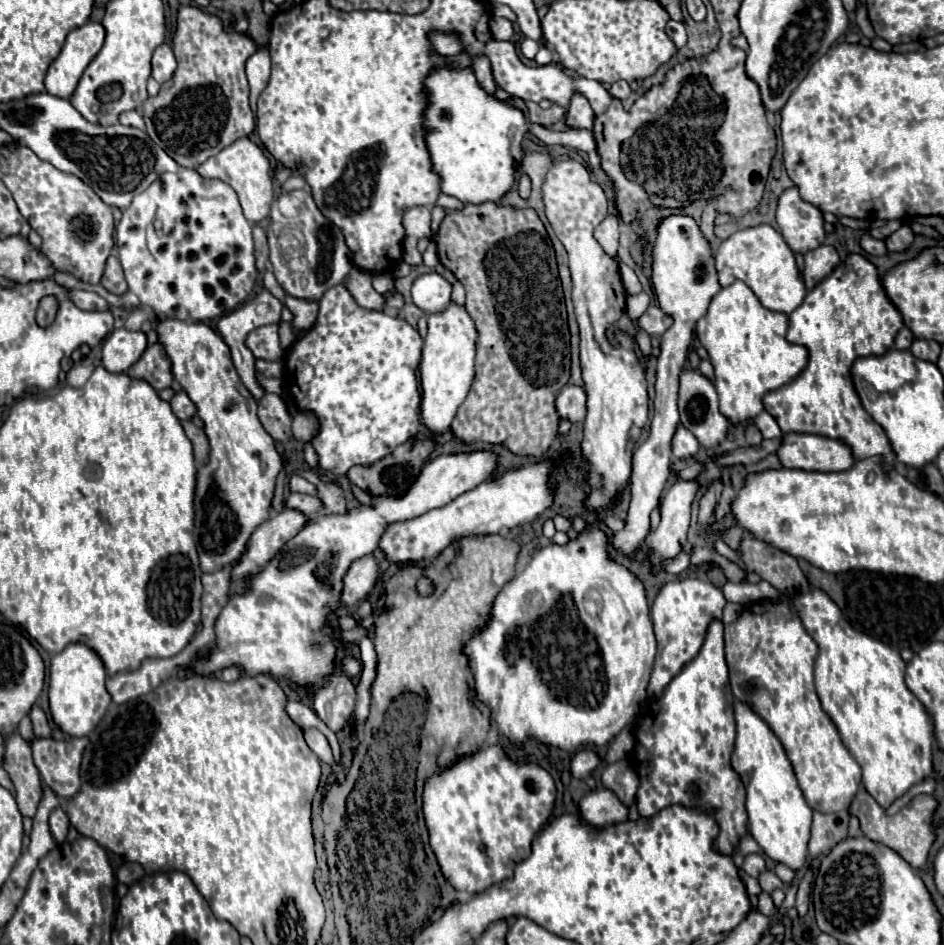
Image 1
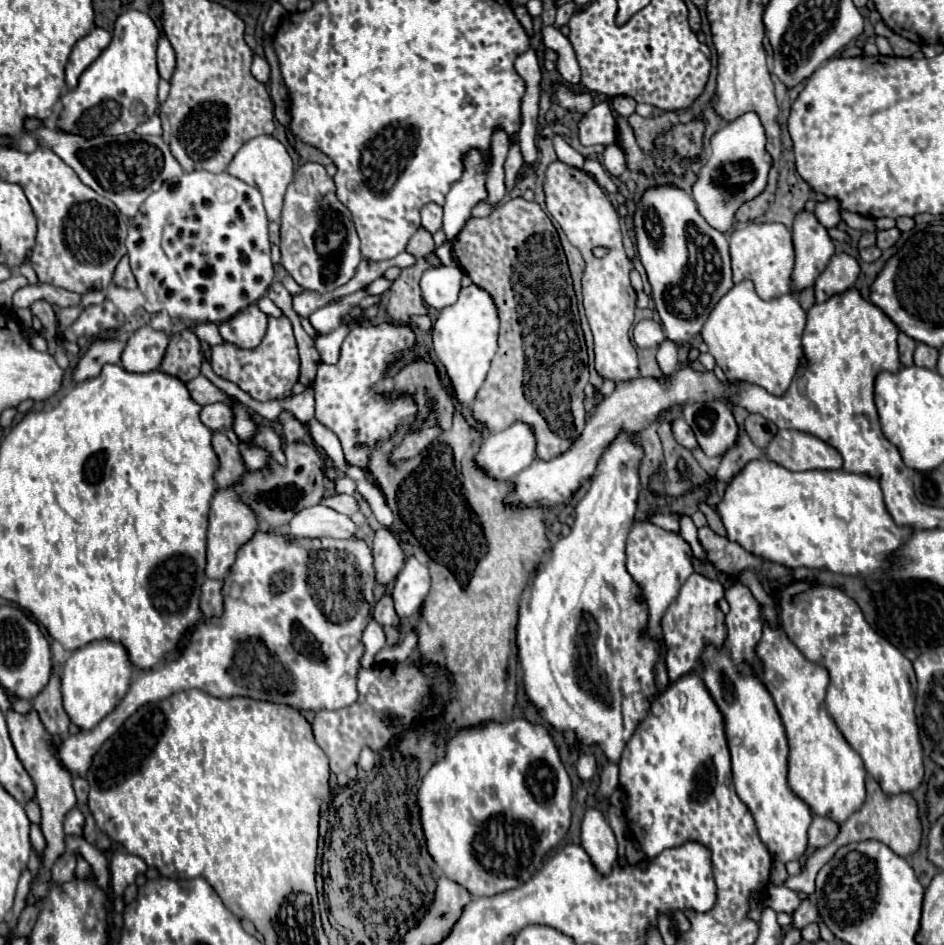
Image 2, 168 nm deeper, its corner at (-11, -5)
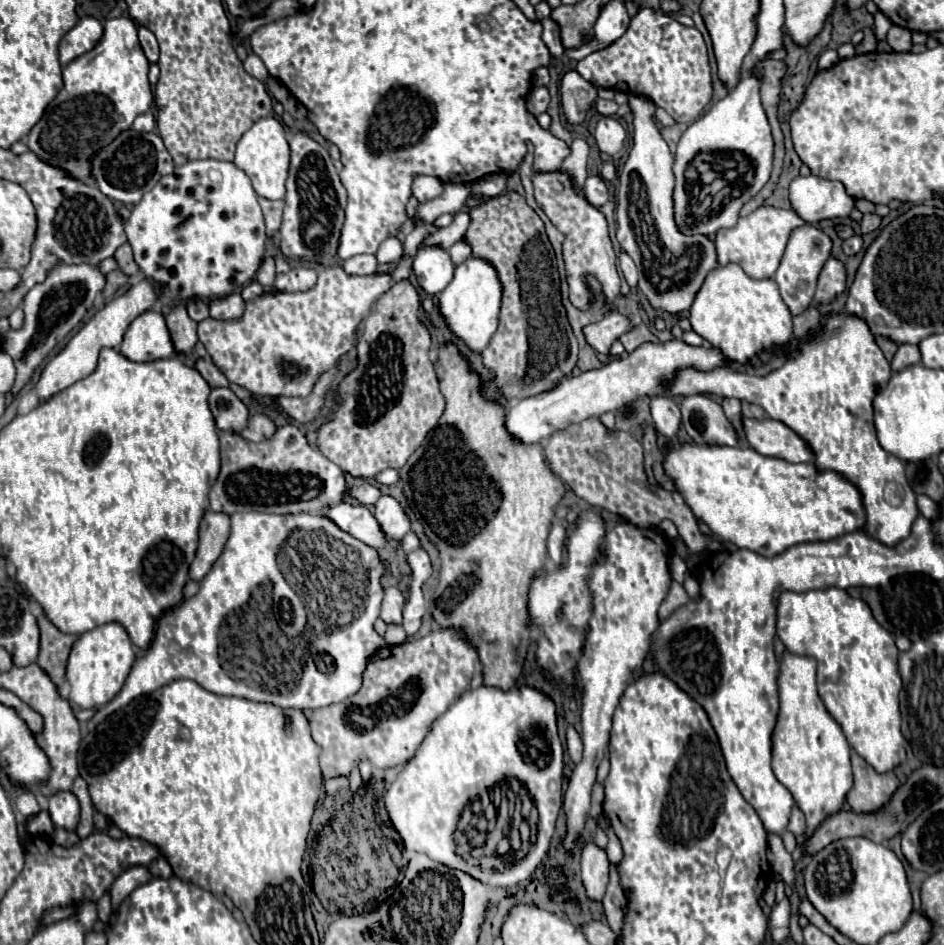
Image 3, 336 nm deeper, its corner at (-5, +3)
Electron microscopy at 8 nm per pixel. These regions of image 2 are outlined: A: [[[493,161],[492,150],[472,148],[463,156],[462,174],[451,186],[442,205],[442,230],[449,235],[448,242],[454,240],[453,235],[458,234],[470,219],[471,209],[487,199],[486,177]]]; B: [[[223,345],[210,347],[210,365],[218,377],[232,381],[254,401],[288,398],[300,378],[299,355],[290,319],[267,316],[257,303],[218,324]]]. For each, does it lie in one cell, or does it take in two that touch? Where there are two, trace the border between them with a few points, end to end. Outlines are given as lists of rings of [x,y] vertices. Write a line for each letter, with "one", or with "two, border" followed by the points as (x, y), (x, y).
A: one
B: two, border (270, 317), (262, 341), (255, 348), (243, 349), (224, 342)

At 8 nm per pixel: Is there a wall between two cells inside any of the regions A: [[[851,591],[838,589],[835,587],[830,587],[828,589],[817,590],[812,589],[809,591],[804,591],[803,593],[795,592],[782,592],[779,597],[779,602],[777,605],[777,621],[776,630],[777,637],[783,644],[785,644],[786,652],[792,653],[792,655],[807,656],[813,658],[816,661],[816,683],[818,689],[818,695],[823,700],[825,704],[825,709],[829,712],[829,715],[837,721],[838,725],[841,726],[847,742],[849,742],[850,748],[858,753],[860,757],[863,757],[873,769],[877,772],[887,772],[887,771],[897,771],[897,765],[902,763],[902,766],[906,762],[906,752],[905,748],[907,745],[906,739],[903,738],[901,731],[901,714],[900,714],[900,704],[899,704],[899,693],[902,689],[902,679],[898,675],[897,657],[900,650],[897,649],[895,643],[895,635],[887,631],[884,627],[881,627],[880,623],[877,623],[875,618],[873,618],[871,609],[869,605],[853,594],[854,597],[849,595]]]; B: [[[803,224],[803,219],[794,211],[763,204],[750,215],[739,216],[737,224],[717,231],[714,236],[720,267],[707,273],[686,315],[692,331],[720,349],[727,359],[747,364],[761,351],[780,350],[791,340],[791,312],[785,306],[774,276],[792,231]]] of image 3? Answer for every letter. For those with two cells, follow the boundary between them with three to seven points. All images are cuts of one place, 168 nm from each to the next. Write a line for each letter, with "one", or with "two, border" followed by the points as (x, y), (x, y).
A: one
B: two, border (720, 266), (729, 262), (736, 262), (748, 276), (753, 278), (773, 278)

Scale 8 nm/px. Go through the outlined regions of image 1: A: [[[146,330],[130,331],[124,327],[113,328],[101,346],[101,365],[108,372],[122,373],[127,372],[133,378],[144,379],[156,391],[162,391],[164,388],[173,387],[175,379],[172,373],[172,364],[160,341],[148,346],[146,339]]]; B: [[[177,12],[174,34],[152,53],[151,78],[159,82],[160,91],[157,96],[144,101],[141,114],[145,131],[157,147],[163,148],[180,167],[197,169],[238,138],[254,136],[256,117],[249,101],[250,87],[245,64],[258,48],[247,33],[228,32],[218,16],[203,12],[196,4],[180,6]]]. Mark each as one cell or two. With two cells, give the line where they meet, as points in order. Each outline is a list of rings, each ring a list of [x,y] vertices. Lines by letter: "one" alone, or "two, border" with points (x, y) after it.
A: two, border (148, 346), (137, 359), (127, 371)
B: two, border (169, 41), (176, 66), (171, 76), (161, 85)

